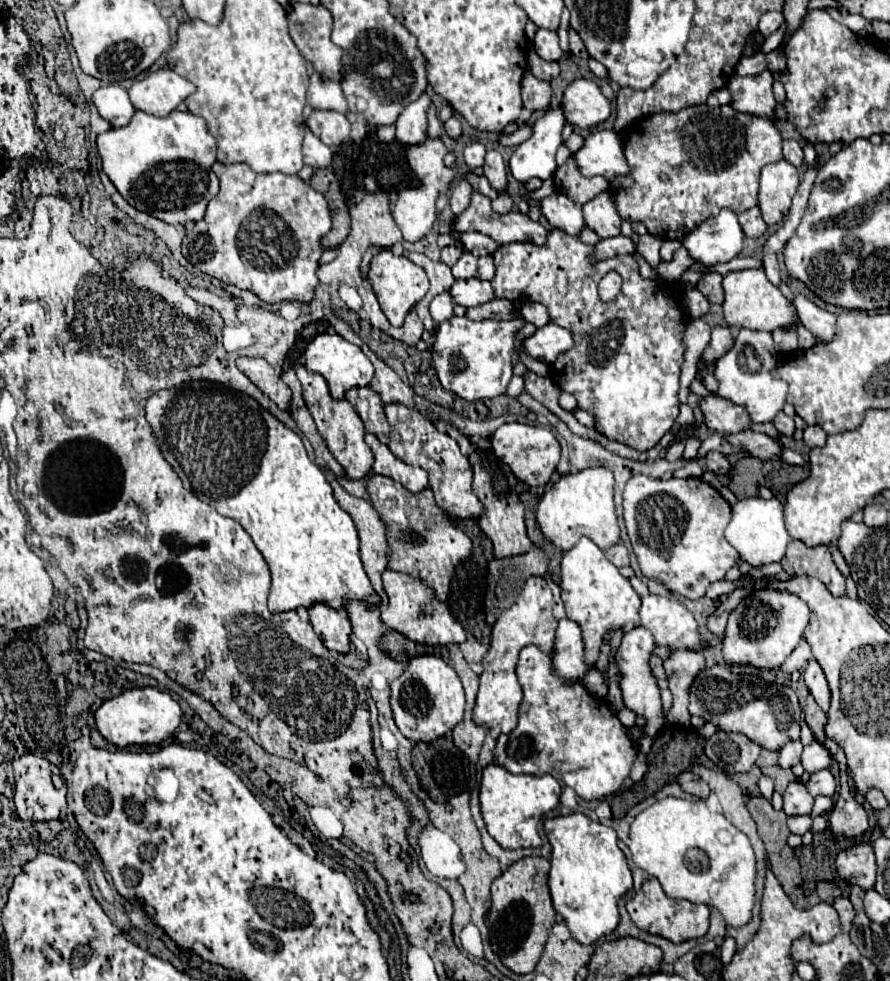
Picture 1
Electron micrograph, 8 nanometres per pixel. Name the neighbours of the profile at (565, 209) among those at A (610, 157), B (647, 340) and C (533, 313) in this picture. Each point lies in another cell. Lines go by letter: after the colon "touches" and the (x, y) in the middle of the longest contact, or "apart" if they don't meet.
A: apart
B: touches (565, 231)
C: apart

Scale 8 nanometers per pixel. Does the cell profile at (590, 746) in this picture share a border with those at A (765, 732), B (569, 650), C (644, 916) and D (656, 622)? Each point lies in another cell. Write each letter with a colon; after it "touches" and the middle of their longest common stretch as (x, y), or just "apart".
A: apart
B: touches (560, 674)
C: apart
D: apart

